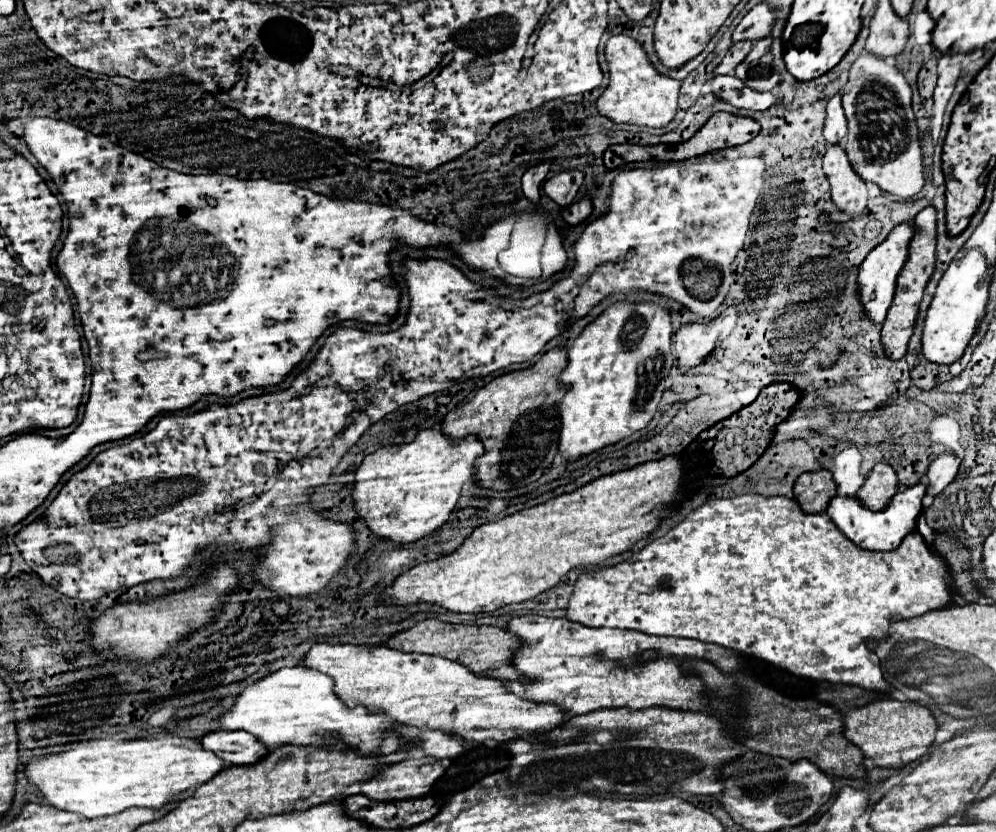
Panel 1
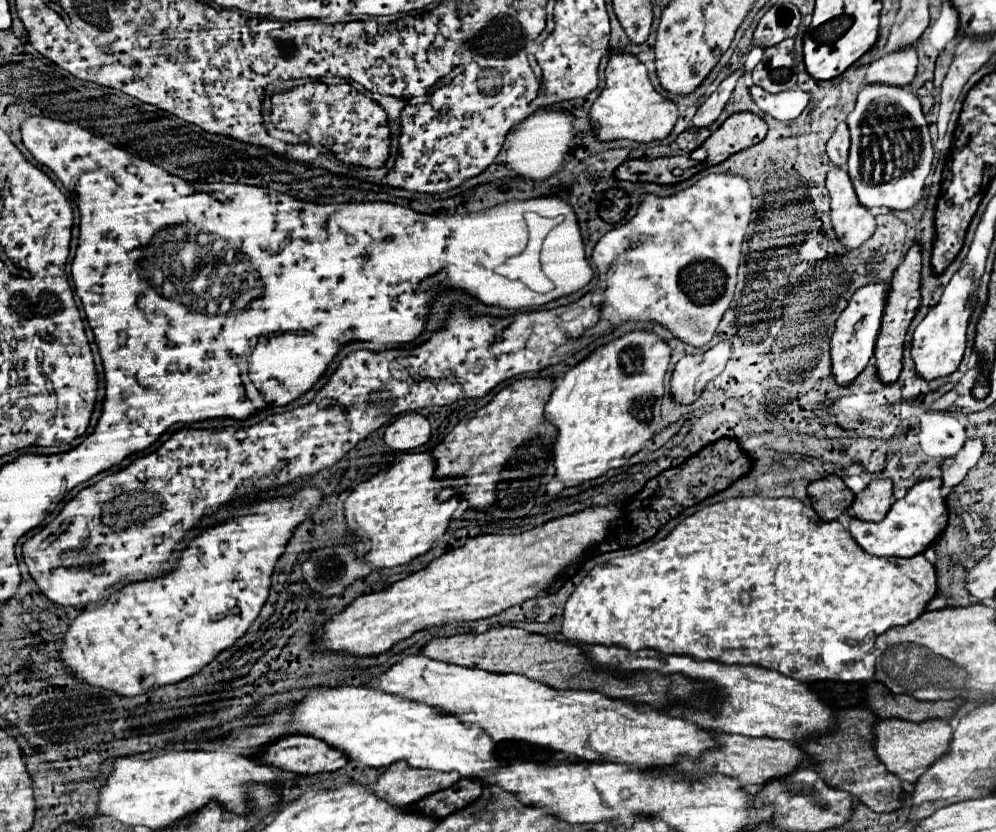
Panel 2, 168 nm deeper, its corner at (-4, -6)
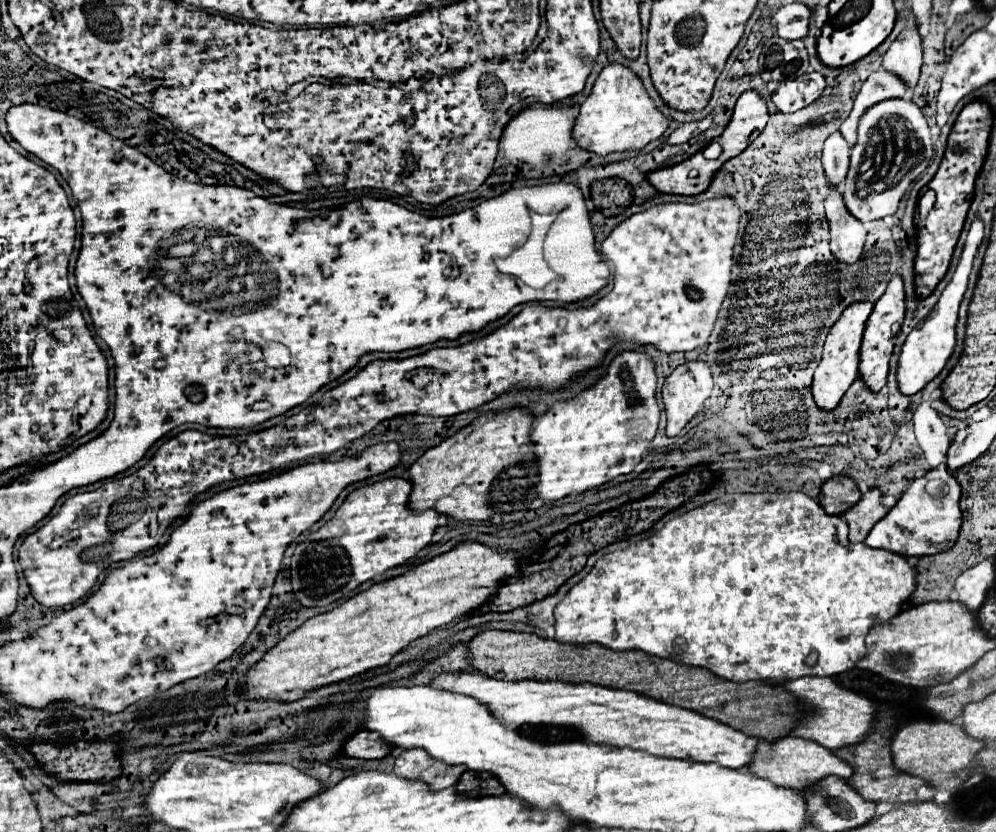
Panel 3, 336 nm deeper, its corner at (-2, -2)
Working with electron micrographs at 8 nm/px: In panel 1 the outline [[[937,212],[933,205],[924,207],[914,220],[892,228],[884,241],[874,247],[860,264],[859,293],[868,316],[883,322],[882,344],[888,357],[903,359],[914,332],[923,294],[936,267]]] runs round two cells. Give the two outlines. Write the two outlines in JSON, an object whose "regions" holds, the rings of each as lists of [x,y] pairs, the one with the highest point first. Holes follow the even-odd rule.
{"regions":[[[[933,205],[924,207],[912,220],[915,233],[912,236],[908,249],[906,264],[902,267],[896,281],[896,292],[892,305],[888,308],[886,319],[882,326],[882,344],[888,357],[891,359],[903,359],[907,356],[908,343],[914,332],[919,307],[923,294],[936,267],[937,246],[937,212]]],[[[912,221],[894,226],[886,239],[874,247],[860,264],[858,274],[860,297],[868,316],[876,323],[885,321],[888,308],[892,305],[896,292],[896,281],[902,267],[906,264],[909,244],[914,233],[915,227]]]]}

